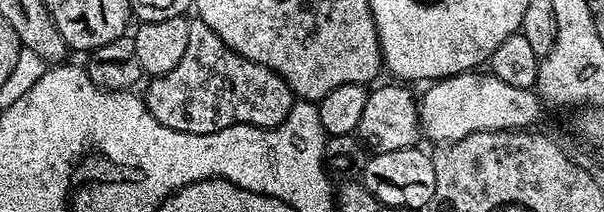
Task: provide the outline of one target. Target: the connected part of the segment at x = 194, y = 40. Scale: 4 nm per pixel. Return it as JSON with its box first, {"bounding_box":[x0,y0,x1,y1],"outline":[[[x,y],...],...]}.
{"bounding_box":[145,16,297,134],"outline":[[[198,16],[189,21],[189,48],[185,48],[181,64],[177,64],[173,72],[152,77],[146,86],[145,101],[149,112],[153,112],[165,128],[194,134],[217,132],[233,124],[249,124],[268,130],[281,125],[297,101],[280,74],[265,64],[257,64],[233,52],[233,48],[229,48]]]}

